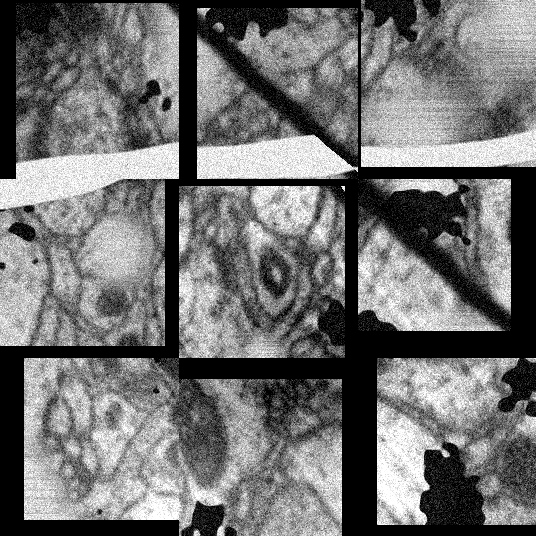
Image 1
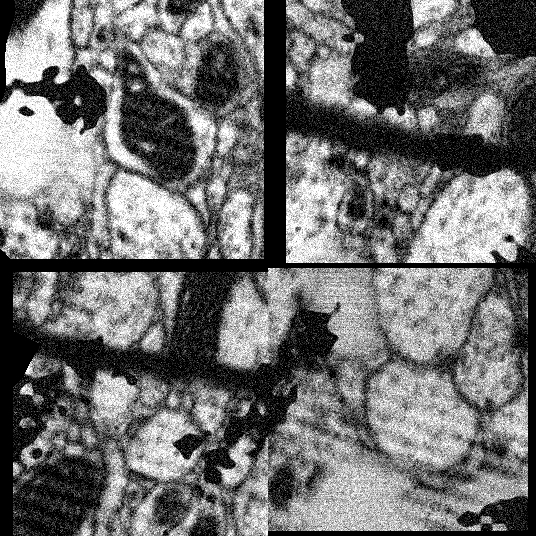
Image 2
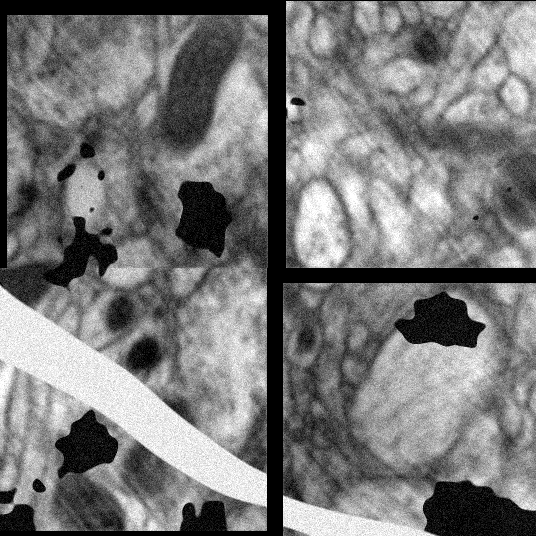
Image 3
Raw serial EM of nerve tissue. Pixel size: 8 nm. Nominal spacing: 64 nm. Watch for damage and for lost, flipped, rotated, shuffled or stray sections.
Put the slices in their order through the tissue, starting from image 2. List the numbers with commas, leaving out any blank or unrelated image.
2, 3, 1

